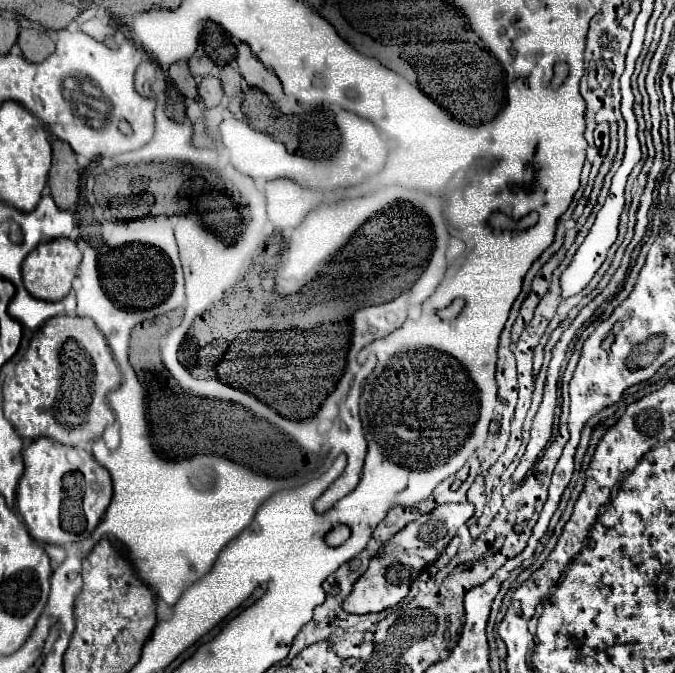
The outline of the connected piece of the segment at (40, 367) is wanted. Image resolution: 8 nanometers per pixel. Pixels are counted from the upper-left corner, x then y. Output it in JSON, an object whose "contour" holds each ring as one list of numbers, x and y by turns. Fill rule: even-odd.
{"contour":[[57,315,35,331,25,355,15,363,13,375,5,379,3,409,5,417,23,437,51,437,63,445,81,445,91,439,99,439,103,431,113,425,115,415,107,403,107,393,119,385,121,371,105,341,105,335,97,329,97,325,89,317]]}

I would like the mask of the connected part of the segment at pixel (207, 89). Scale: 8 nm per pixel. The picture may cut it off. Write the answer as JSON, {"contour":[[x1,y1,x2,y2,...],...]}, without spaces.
{"contour":[[203,77,199,83,199,99,205,107,215,107,223,101,223,85,217,77]]}

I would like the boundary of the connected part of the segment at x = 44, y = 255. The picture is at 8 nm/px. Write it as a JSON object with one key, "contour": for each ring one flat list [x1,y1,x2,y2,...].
{"contour":[[61,237,47,243,39,243,37,249,33,249,33,253,29,253,29,257,25,257,23,261,23,267,21,267,23,283,33,297,45,299,45,301,59,301,71,291,71,283,77,275,79,263,81,263,81,251,73,239]]}

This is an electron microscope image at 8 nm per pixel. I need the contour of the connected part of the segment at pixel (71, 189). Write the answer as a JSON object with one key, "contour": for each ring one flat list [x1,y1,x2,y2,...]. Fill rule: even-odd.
{"contour":[[57,137,51,139,53,147,53,167,49,173,49,187,51,197,55,199,59,209,73,209,79,197,79,165,71,145,59,141]]}

